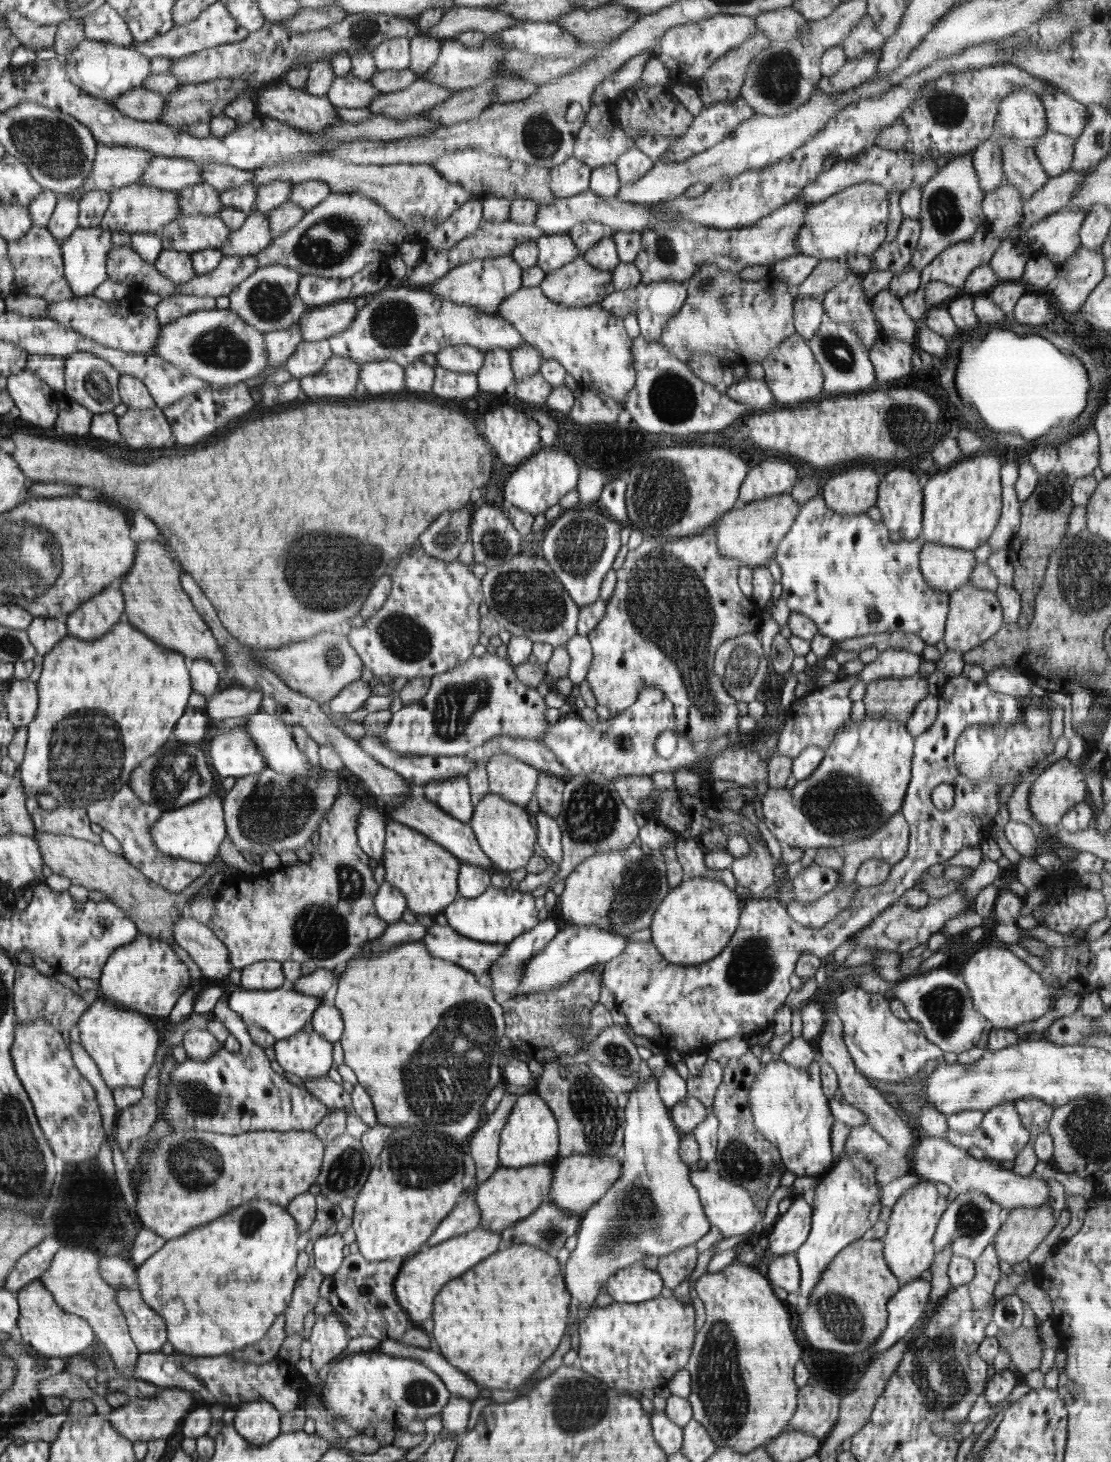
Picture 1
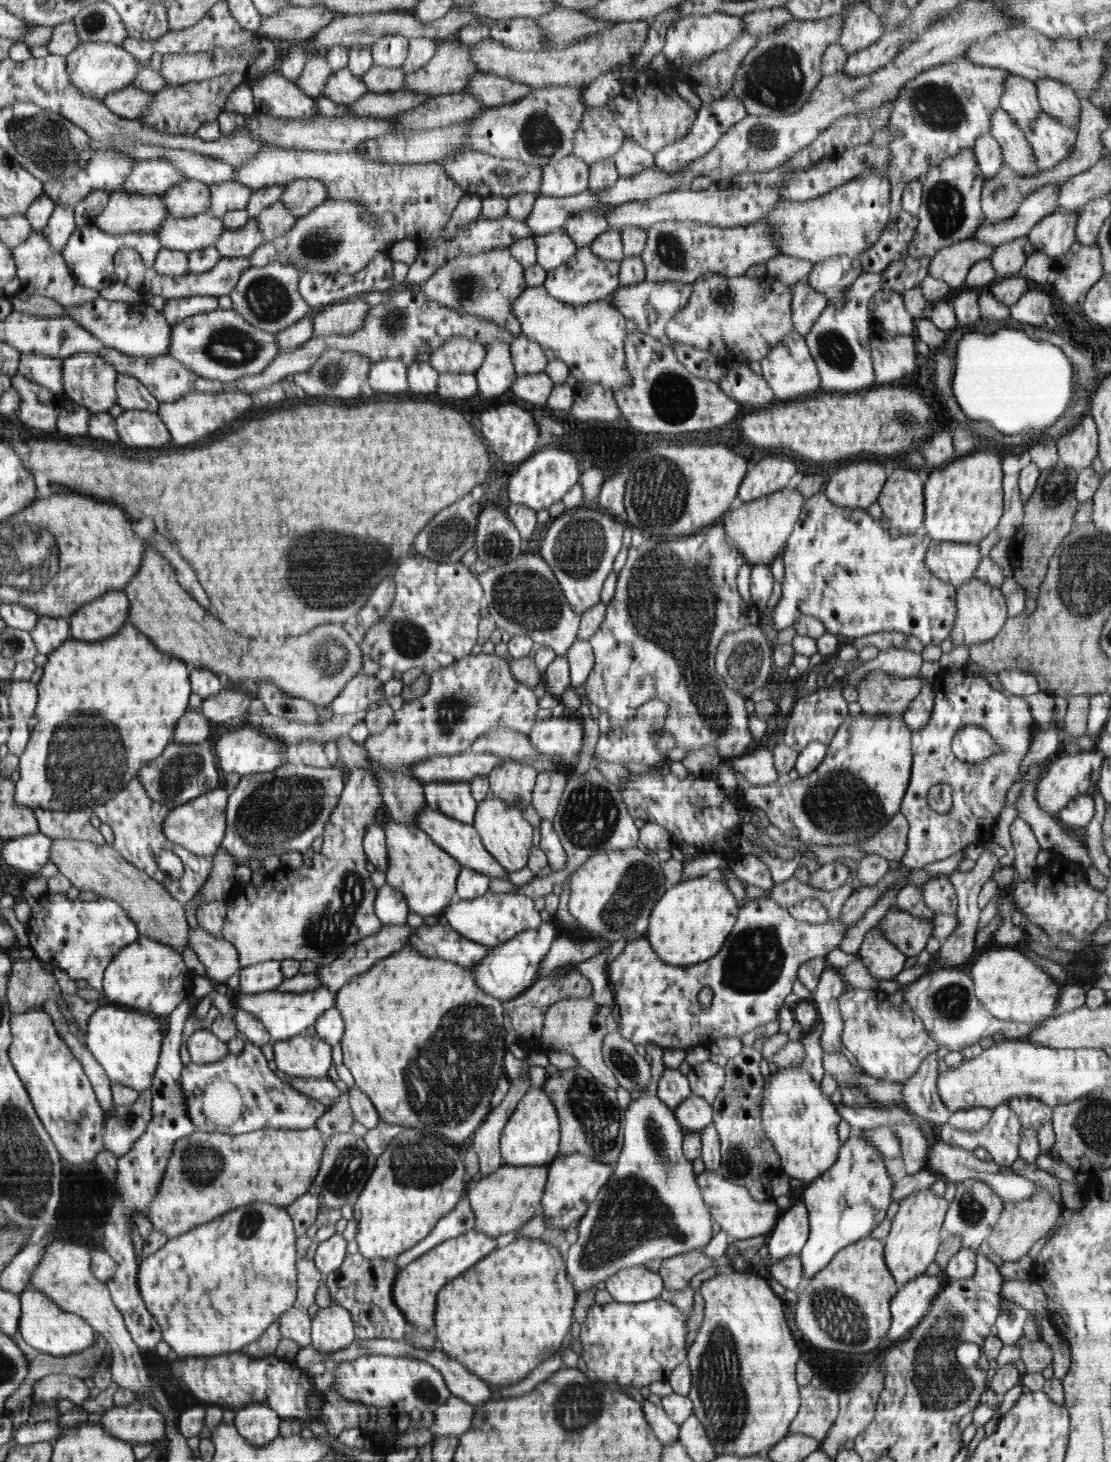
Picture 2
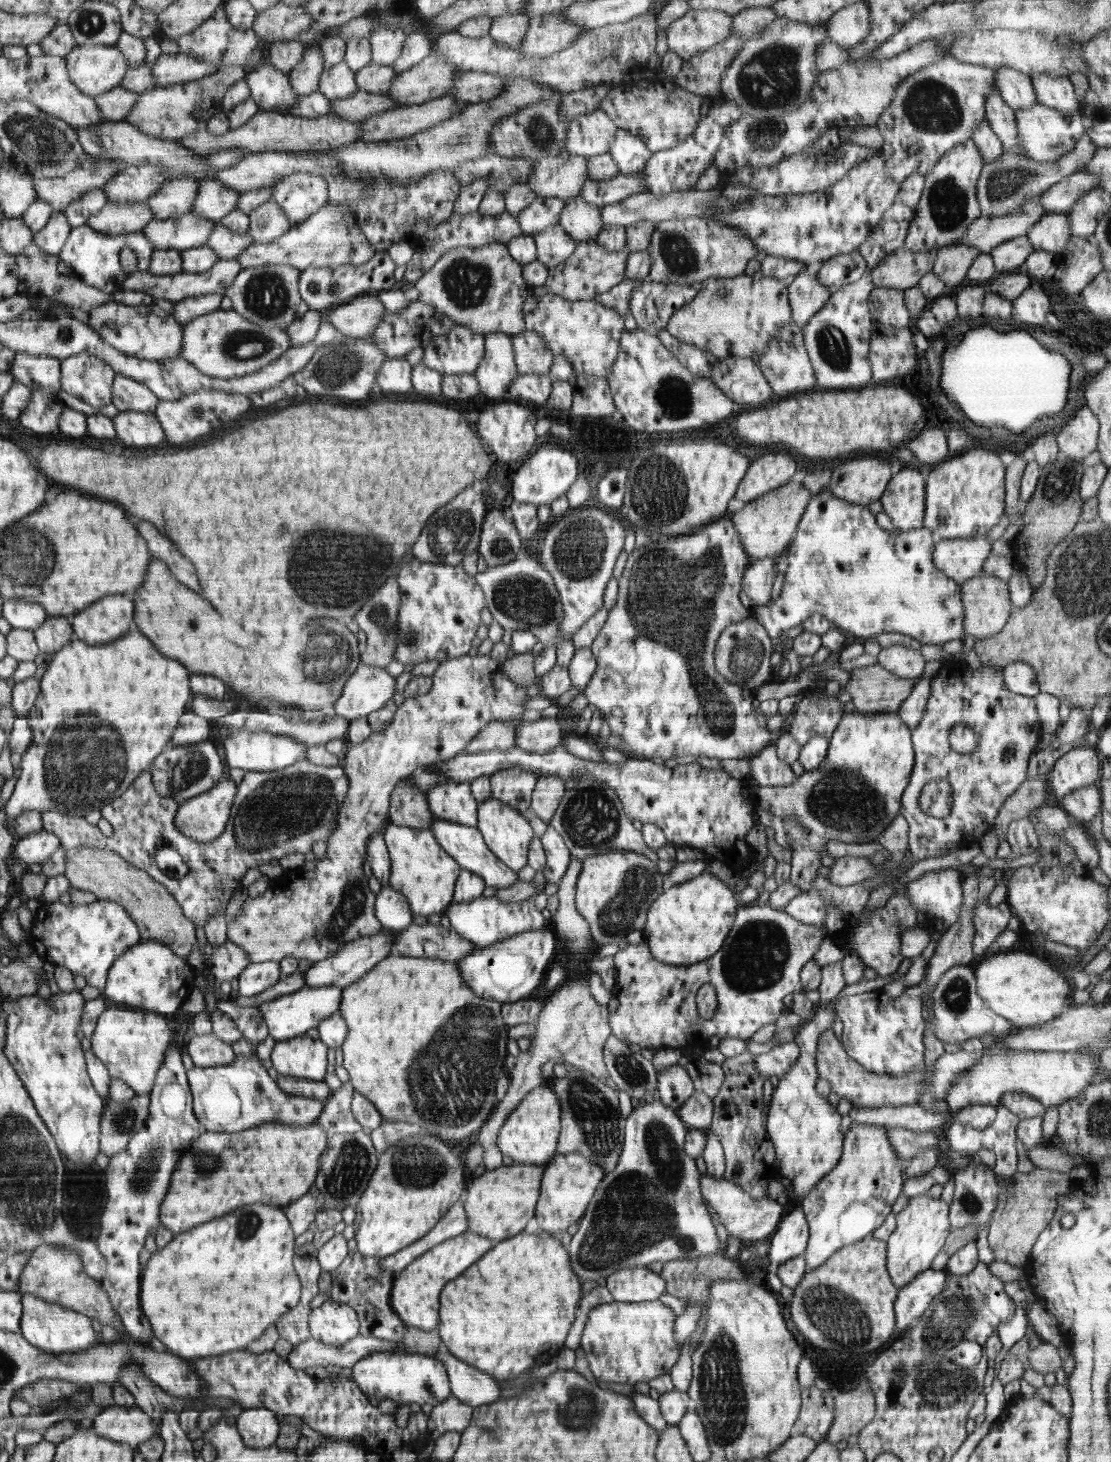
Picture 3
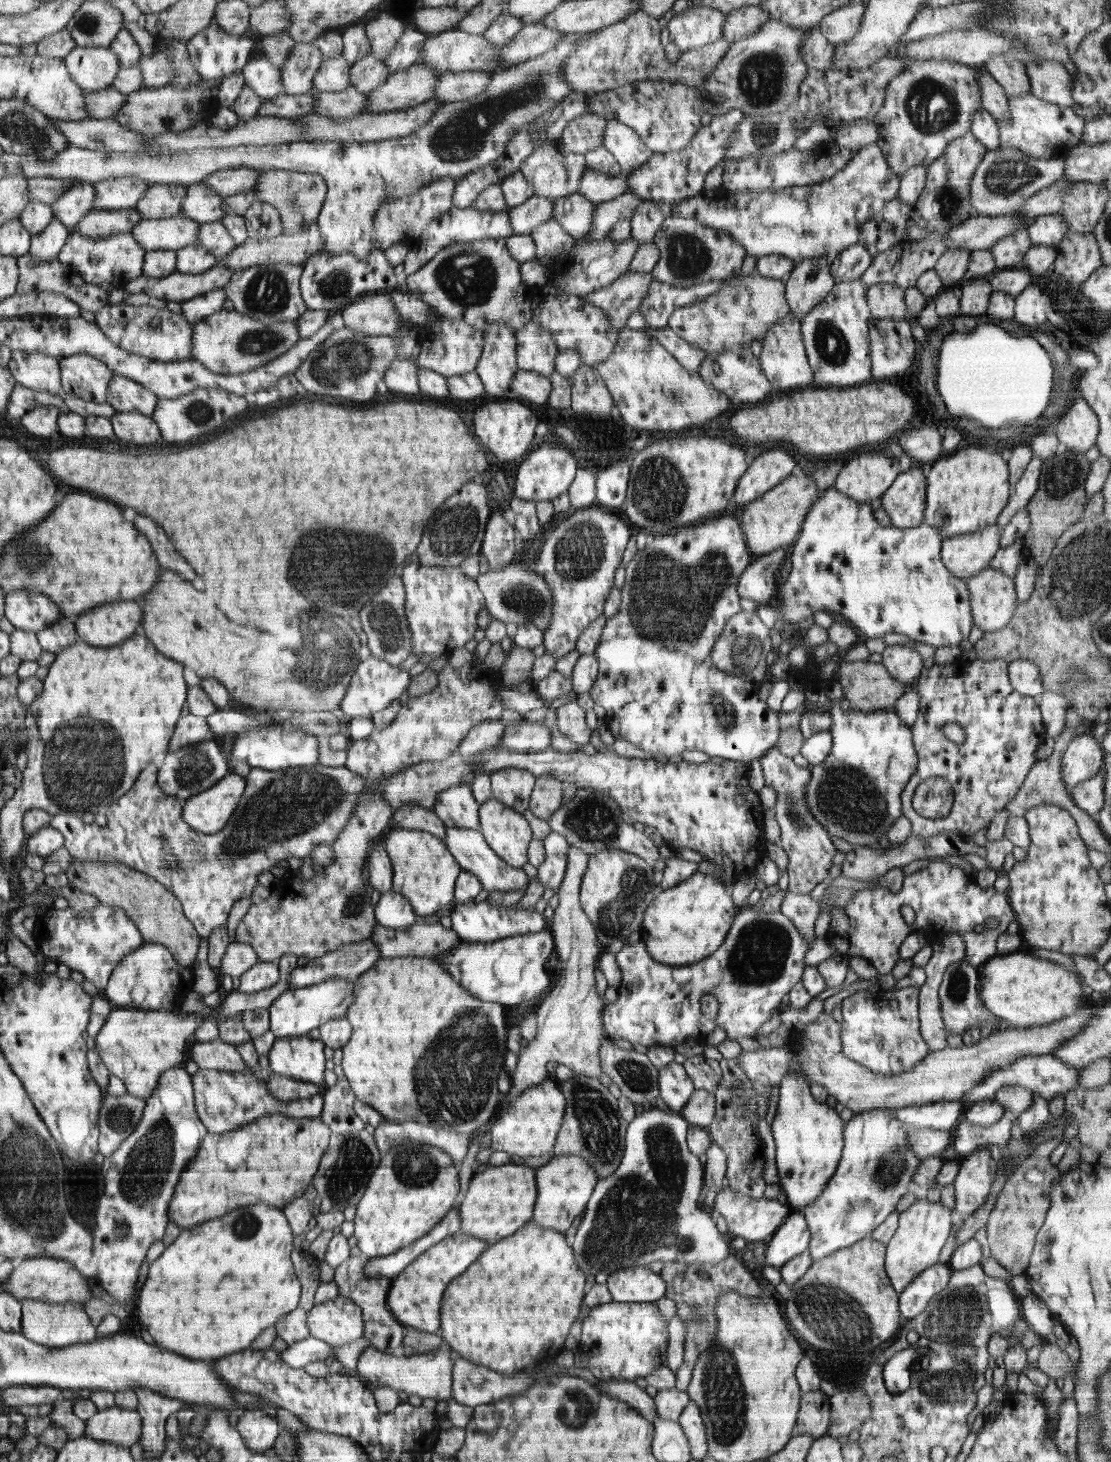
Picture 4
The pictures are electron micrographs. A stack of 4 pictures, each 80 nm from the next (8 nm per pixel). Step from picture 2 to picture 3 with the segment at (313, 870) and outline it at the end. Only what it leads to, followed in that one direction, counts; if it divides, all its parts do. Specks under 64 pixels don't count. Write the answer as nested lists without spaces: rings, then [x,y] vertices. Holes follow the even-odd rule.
[[[464,655],[460,658],[444,661],[439,664],[438,669],[434,672],[433,685],[426,694],[420,694],[416,698],[404,699],[402,705],[397,708],[397,713],[394,715],[393,721],[381,731],[372,732],[372,734],[360,744],[351,745],[348,744],[343,753],[342,767],[345,769],[345,773],[350,779],[350,790],[348,790],[347,798],[344,804],[338,810],[338,822],[337,828],[334,830],[334,834],[326,841],[326,854],[324,858],[316,861],[316,870],[314,872],[309,871],[291,871],[285,872],[281,878],[276,879],[262,896],[258,898],[246,898],[246,902],[240,908],[234,920],[228,919],[227,922],[227,936],[228,940],[234,942],[238,946],[241,946],[248,955],[250,963],[261,963],[268,961],[280,962],[283,958],[294,957],[297,959],[306,958],[310,962],[316,962],[324,960],[334,953],[337,953],[344,945],[348,945],[349,942],[357,941],[358,938],[364,938],[368,936],[374,936],[377,933],[381,933],[381,922],[378,918],[374,918],[374,894],[372,890],[368,888],[368,882],[360,882],[360,880],[366,880],[366,874],[364,874],[364,858],[366,858],[366,842],[370,842],[370,838],[374,833],[378,833],[378,830],[386,824],[386,820],[389,817],[389,808],[392,804],[392,792],[394,787],[397,786],[400,779],[406,779],[408,776],[415,774],[418,770],[422,770],[424,767],[430,767],[435,763],[447,761],[452,757],[464,752],[468,743],[491,721],[508,722],[515,728],[521,724],[522,714],[526,712],[525,700],[529,698],[527,689],[515,682],[512,682],[506,674],[504,674],[503,663],[493,660],[490,655]]]

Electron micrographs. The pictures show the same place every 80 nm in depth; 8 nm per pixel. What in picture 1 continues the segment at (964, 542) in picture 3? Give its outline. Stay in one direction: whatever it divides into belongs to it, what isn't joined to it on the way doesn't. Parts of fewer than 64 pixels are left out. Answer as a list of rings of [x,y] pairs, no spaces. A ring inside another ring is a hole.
[[[930,543],[920,550],[920,570],[925,581],[936,590],[952,592],[969,582],[977,565],[974,552]]]

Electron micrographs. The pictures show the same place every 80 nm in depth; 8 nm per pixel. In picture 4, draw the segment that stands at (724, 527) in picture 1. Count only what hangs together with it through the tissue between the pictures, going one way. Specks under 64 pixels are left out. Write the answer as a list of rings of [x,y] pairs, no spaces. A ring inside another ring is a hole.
[[[803,472],[790,475],[760,498],[746,504],[740,516],[740,524],[750,554],[763,557],[778,550],[779,547],[791,546],[798,538],[801,524],[819,495],[816,481],[808,472]]]

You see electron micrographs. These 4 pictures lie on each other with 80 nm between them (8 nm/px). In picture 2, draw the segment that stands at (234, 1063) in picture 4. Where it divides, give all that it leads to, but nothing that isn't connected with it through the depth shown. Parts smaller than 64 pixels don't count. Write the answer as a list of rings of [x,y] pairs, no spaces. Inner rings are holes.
[[[208,1029],[197,1030],[184,1042],[191,1061],[199,1065],[216,1062],[229,1053],[227,1043],[222,1042]]]

